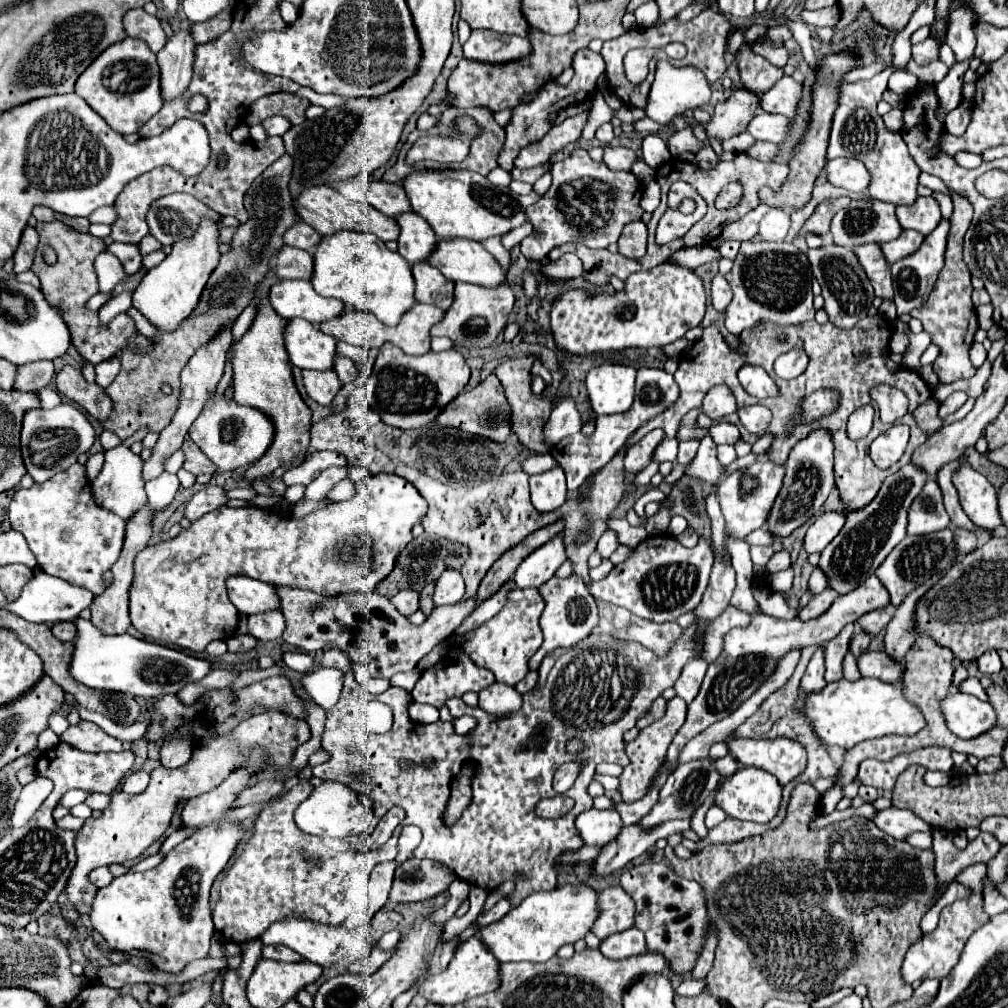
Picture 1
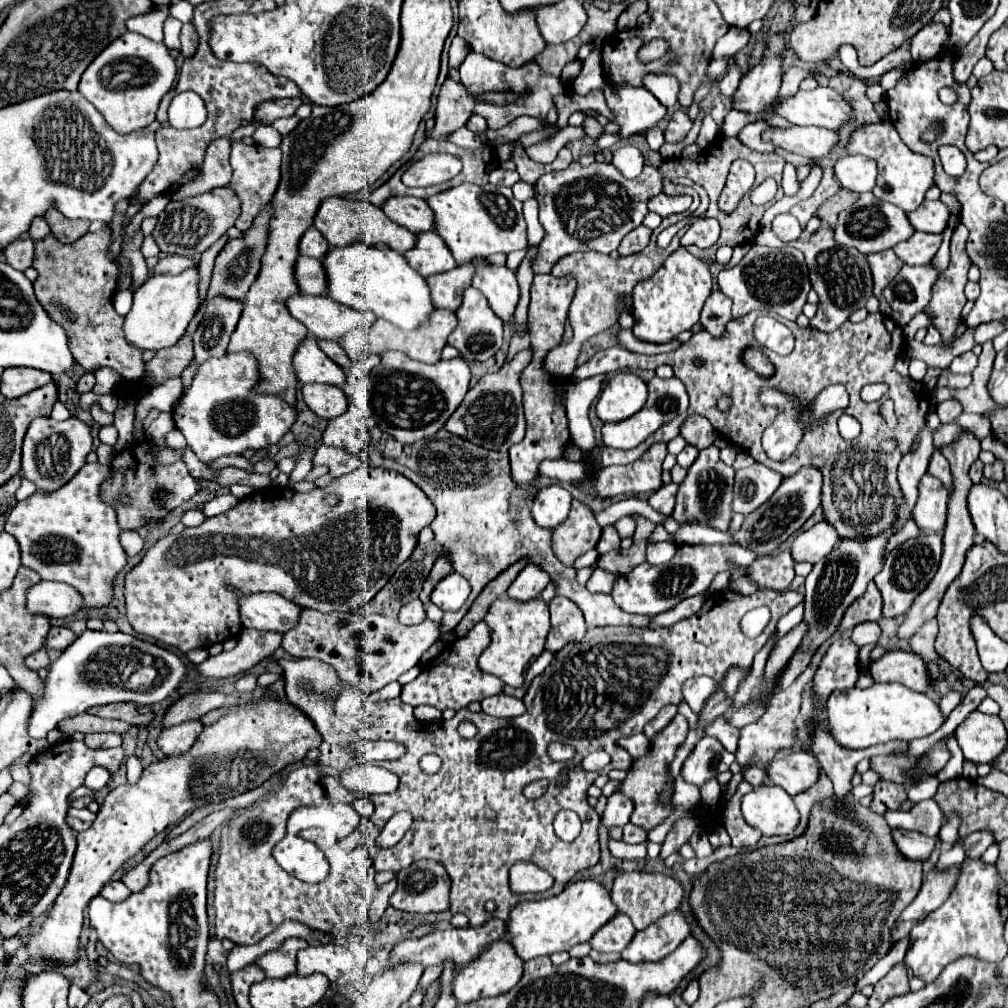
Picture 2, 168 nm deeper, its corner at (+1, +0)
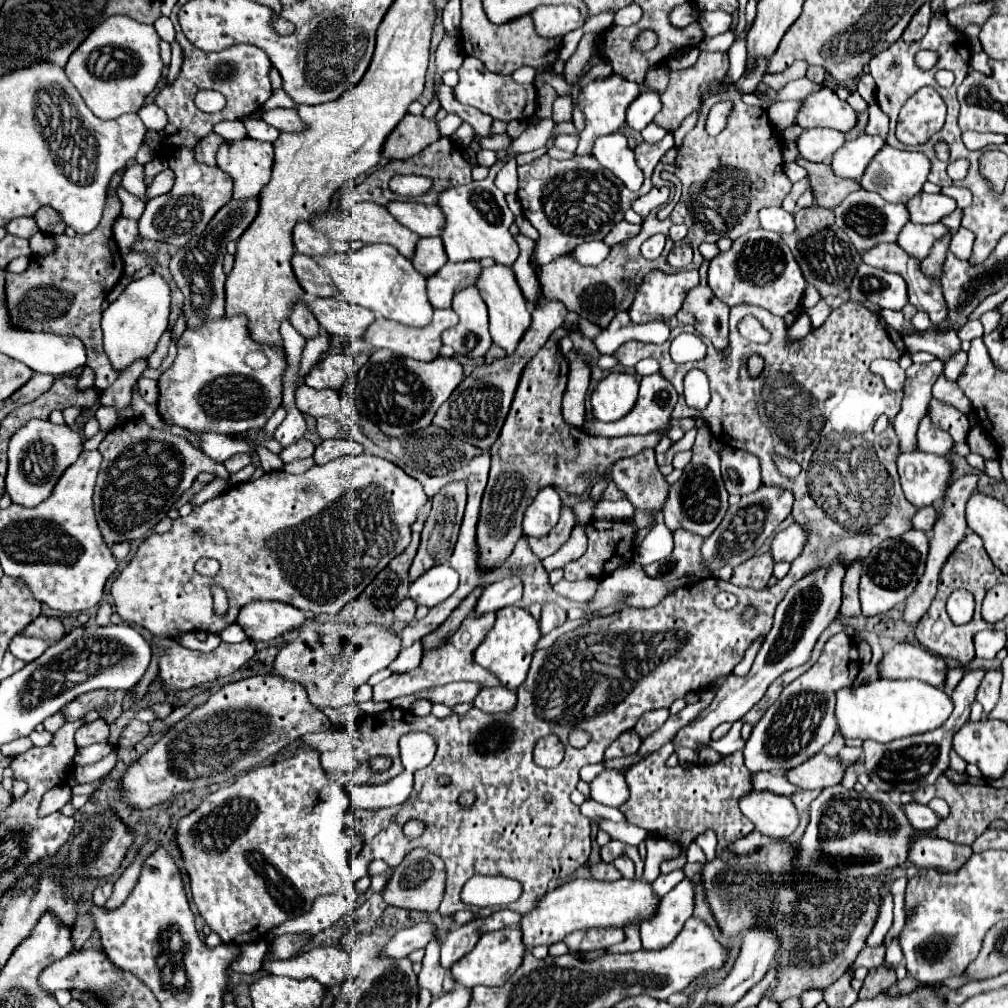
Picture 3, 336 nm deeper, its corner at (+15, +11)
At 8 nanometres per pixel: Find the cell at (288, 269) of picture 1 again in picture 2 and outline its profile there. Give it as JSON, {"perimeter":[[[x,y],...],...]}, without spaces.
{"perimeter":[[[300,256],[296,262],[296,282],[300,292],[312,296],[326,296],[326,270],[322,260],[314,260],[310,256]]]}

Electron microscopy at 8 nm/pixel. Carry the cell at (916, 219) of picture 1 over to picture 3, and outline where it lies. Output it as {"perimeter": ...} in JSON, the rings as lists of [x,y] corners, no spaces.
{"perimeter":[[[918,193],[908,201],[910,221],[912,223],[938,223],[944,215],[952,213],[956,209],[956,201],[946,195],[930,195],[930,193]]]}

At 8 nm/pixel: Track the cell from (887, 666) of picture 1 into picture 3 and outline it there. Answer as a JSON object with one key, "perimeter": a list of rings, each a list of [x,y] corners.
{"perimeter":[[[896,643],[884,653],[878,663],[878,673],[884,679],[918,679],[934,687],[944,685],[946,661],[920,645]]]}

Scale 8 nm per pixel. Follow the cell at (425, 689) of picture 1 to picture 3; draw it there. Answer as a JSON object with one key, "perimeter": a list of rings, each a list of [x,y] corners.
{"perimeter":[[[470,613],[470,617],[462,623],[462,627],[452,637],[448,637],[448,641],[444,645],[440,645],[438,649],[426,649],[424,651],[422,663],[416,669],[412,669],[408,673],[394,673],[392,677],[374,685],[372,701],[388,701],[390,703],[392,699],[398,699],[402,695],[412,695],[412,693],[432,689],[436,685],[446,685],[446,683],[452,683],[452,681],[478,681],[484,687],[498,685],[498,679],[490,671],[482,669],[472,657],[474,649],[482,643],[486,633],[492,629],[494,621],[496,621],[494,613],[484,613],[484,617],[476,617],[474,613]]]}

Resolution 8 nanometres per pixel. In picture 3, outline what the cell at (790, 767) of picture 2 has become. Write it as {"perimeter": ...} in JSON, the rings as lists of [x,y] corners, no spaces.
{"perimeter":[[[820,751],[816,757],[810,757],[804,761],[804,765],[798,765],[784,775],[788,781],[792,781],[792,785],[800,789],[824,789],[842,781],[844,767],[840,767],[838,757],[828,757]]]}

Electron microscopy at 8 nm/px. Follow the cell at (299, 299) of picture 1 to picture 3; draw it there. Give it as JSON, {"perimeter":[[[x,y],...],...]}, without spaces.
{"perimeter":[[[336,297],[328,299],[310,299],[306,301],[308,309],[318,319],[320,327],[326,329],[330,335],[348,337],[352,341],[360,339],[366,327],[376,319],[376,315],[364,307],[340,301]]]}

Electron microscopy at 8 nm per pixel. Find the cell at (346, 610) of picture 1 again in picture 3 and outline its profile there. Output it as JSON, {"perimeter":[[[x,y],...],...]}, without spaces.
{"perimeter":[[[308,617],[304,625],[292,629],[294,641],[286,643],[274,661],[274,671],[286,681],[300,683],[310,701],[322,709],[322,707],[342,707],[348,703],[348,697],[354,697],[354,691],[366,683],[376,671],[386,669],[400,653],[400,635],[396,631],[390,631],[384,625],[348,625],[342,621],[318,621],[314,617]]]}

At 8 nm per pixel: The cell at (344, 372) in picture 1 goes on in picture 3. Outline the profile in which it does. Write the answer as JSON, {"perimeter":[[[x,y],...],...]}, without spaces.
{"perimeter":[[[300,301],[300,303],[294,305],[290,323],[292,323],[294,329],[296,329],[302,337],[306,337],[306,339],[314,339],[314,337],[320,335],[320,325],[318,325],[316,317],[306,309],[304,301]]]}

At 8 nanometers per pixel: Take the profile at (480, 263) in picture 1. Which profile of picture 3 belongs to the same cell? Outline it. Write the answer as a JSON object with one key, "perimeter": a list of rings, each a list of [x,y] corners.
{"perimeter":[[[492,265],[492,267],[484,267],[480,277],[476,279],[476,289],[480,291],[488,313],[490,313],[490,335],[492,341],[496,345],[500,345],[508,355],[516,349],[520,337],[524,335],[524,331],[530,325],[530,311],[526,305],[526,299],[516,283],[516,277],[512,273],[510,267],[504,265]]]}

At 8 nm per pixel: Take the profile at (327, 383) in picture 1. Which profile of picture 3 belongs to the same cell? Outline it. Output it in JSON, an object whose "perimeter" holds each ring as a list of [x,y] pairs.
{"perimeter":[[[300,385],[296,391],[296,405],[306,415],[328,417],[340,409],[340,399],[334,389],[310,389],[308,385]]]}

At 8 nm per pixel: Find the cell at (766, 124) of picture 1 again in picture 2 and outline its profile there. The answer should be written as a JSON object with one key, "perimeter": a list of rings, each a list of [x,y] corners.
{"perimeter":[[[792,126],[792,128],[770,128],[764,134],[764,140],[772,140],[776,146],[788,152],[820,160],[832,152],[840,138],[836,132],[826,128]]]}

